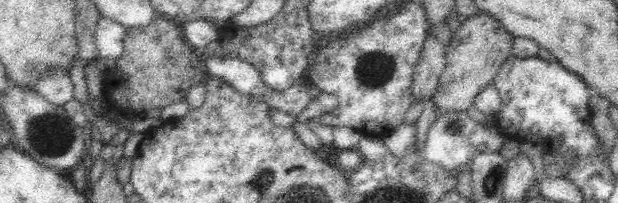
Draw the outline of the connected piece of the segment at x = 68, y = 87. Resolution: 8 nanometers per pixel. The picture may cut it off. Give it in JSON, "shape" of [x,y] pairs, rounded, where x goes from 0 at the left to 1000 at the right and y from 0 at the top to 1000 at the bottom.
{"shape":[[[102,345],[76,355],[58,409],[58,448],[79,507],[104,537],[104,517],[120,488],[120,419],[113,369]]]}

